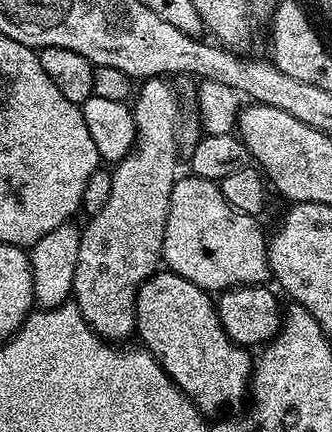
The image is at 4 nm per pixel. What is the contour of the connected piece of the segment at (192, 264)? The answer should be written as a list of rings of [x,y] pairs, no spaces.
[[[187,174],[174,181],[168,221],[164,229],[164,245],[160,252],[161,258],[169,270],[192,281],[192,285],[211,293],[231,291],[234,287],[257,287],[271,278],[266,248],[268,235],[267,232],[262,232],[262,227],[258,222],[255,216],[232,209],[232,205],[224,201],[222,188],[215,180],[201,179]]]

